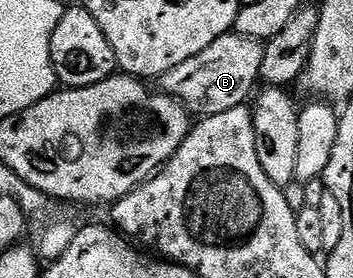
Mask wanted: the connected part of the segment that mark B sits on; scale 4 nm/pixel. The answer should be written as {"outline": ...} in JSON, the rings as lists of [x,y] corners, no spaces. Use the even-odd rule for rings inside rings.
{"outline":[[[238,34],[222,36],[213,46],[205,46],[201,54],[193,54],[181,66],[173,66],[173,70],[158,77],[158,87],[166,96],[180,100],[196,117],[225,114],[225,110],[244,107],[252,99],[255,84],[260,83],[263,50],[264,45],[253,38]]]}

